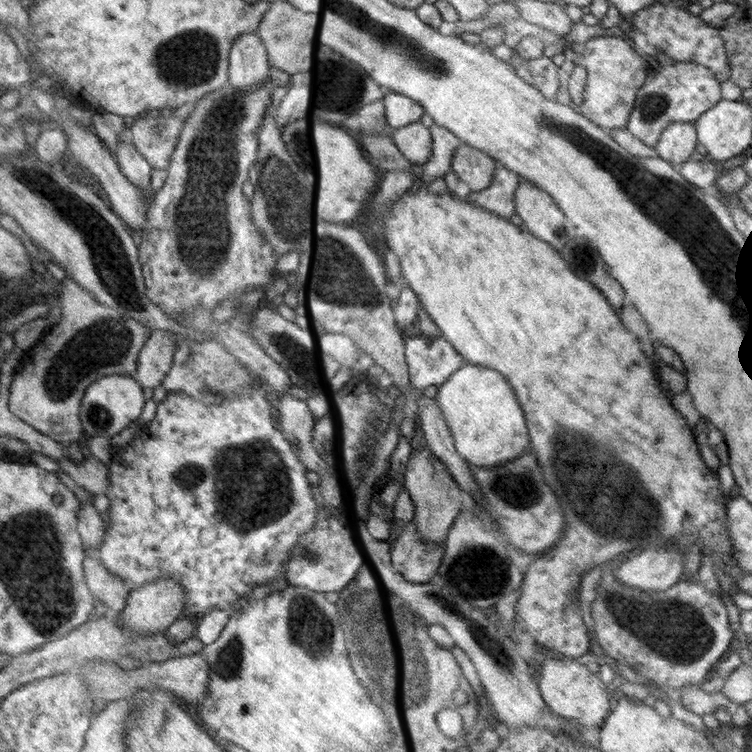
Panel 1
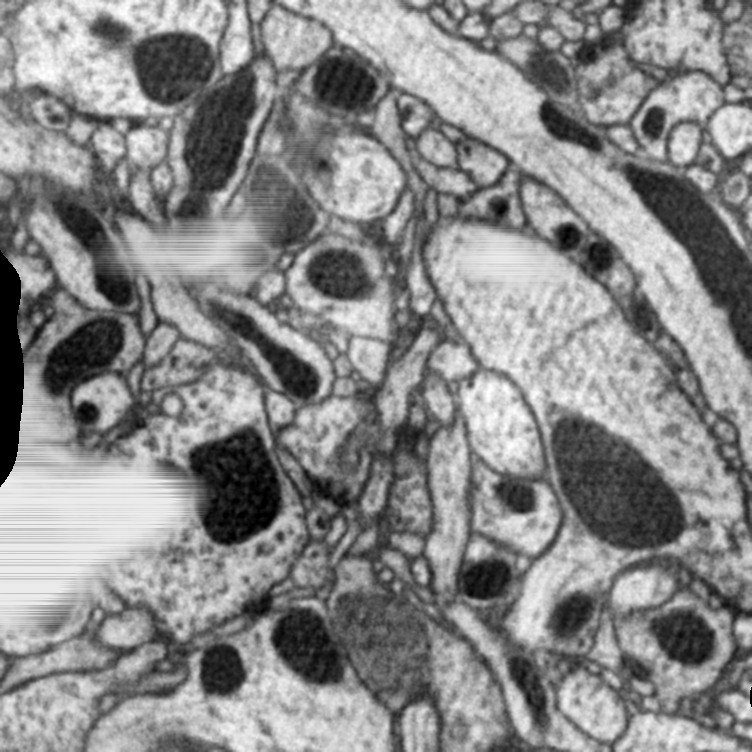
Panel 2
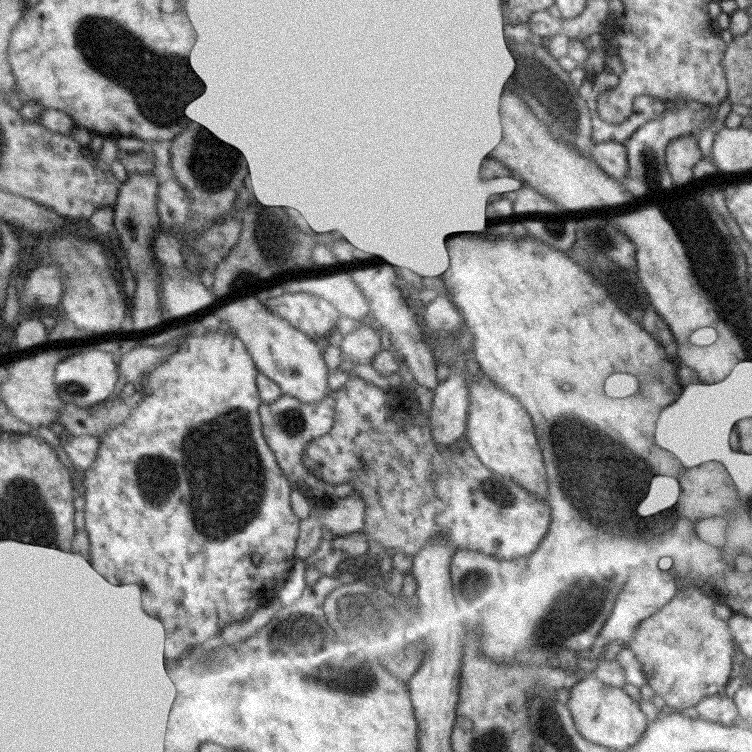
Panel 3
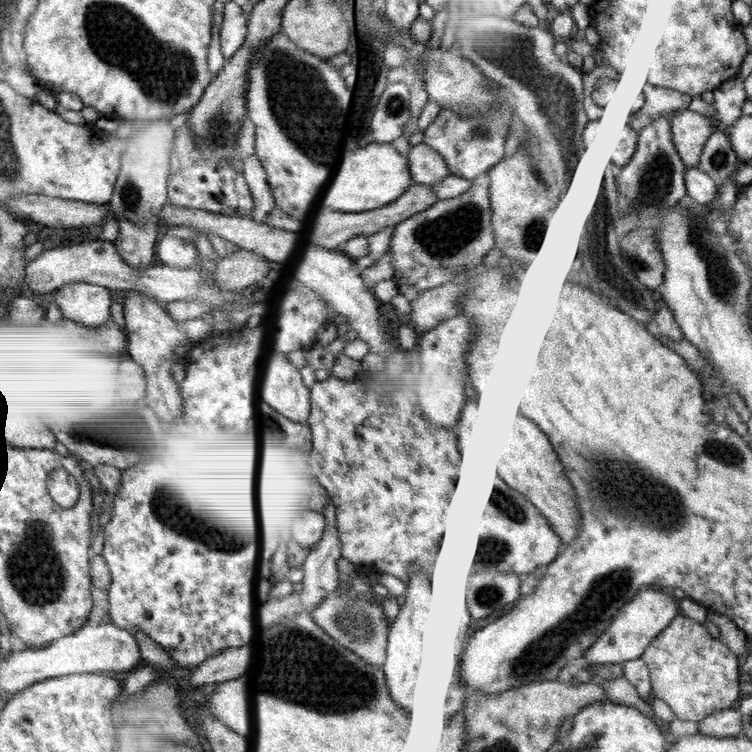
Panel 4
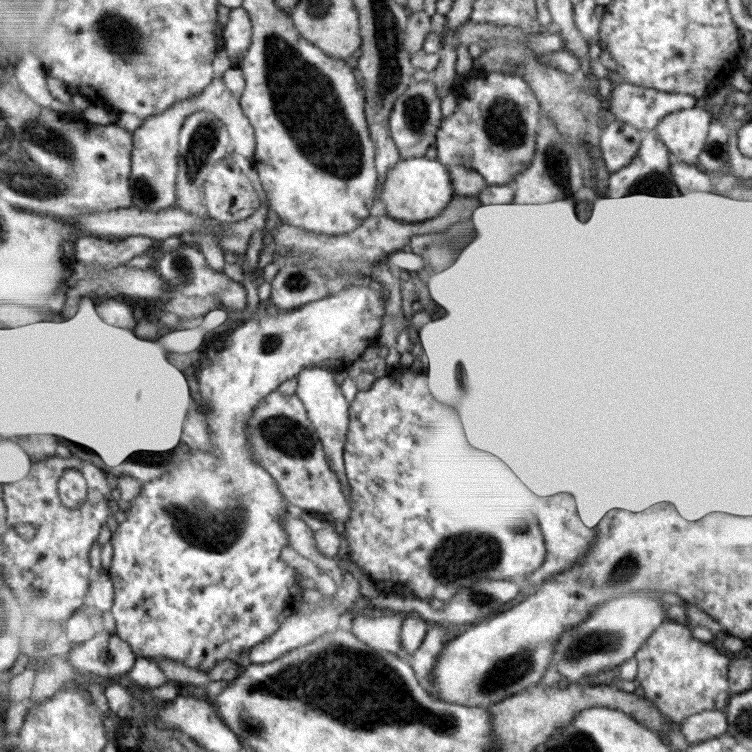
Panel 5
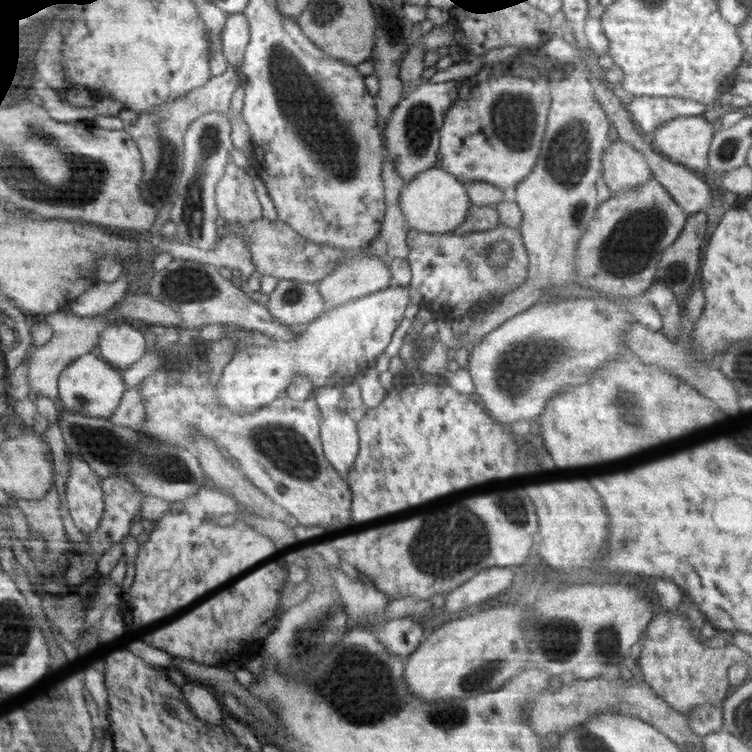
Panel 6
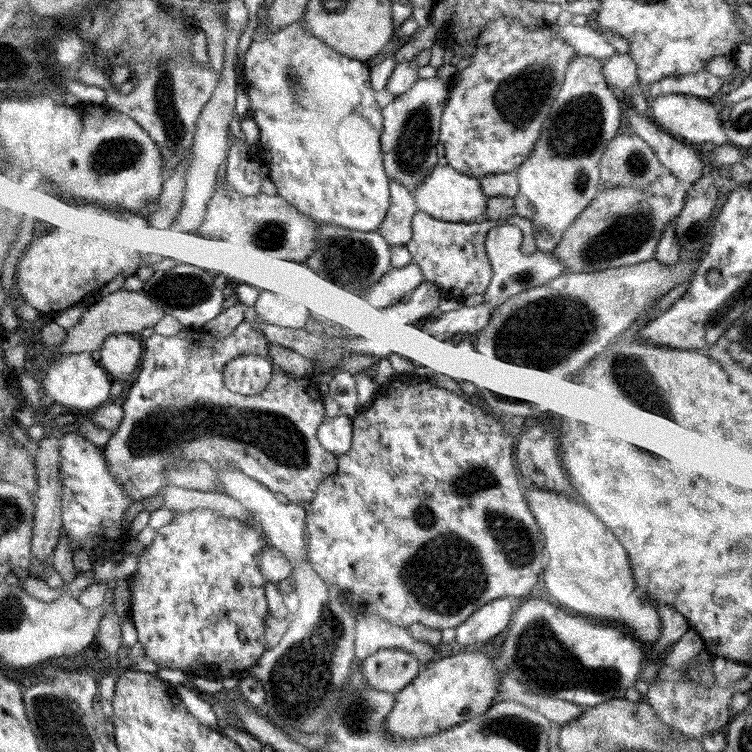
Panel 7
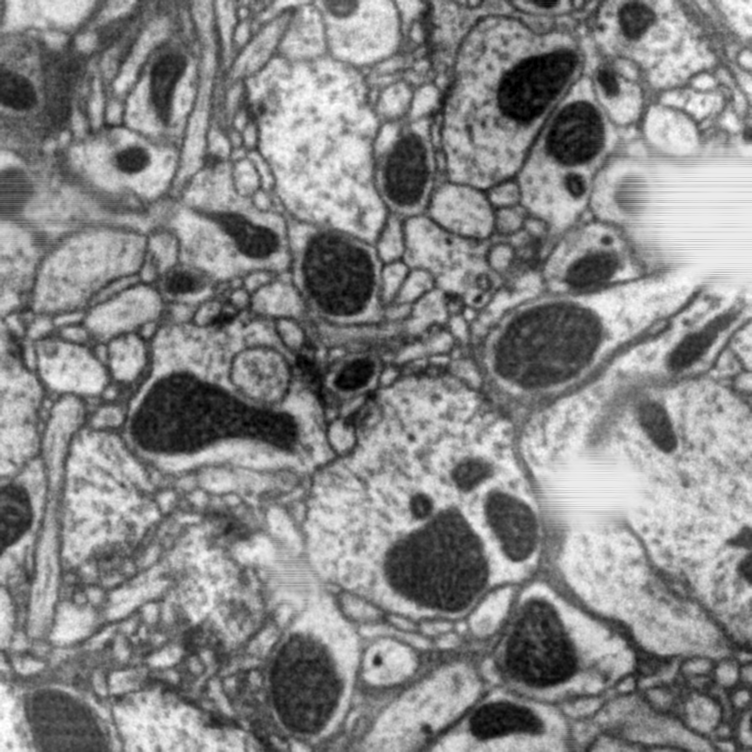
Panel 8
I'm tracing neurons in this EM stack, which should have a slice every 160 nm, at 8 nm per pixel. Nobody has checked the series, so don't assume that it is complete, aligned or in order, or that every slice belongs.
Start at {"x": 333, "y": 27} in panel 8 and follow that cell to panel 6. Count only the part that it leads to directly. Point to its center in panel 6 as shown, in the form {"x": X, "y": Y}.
{"x": 340, "y": 21}

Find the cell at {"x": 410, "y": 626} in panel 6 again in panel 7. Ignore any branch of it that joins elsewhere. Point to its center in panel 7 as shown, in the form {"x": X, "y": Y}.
{"x": 391, "y": 671}

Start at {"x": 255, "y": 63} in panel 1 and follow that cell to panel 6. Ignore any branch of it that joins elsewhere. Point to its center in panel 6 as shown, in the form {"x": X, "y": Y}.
{"x": 235, "y": 36}

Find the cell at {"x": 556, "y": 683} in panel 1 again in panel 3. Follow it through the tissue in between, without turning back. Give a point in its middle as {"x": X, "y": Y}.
{"x": 606, "y": 715}

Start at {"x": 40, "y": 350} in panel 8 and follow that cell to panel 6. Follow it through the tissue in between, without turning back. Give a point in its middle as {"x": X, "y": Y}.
{"x": 92, "y": 387}

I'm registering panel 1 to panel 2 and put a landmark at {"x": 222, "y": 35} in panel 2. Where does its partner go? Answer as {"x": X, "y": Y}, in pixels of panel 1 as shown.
{"x": 232, "y": 34}

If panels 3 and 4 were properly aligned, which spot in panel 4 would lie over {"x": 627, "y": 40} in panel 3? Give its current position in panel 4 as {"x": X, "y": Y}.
{"x": 618, "y": 23}

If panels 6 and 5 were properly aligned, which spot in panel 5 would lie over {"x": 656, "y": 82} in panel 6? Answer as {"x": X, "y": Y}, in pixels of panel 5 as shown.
{"x": 654, "y": 78}

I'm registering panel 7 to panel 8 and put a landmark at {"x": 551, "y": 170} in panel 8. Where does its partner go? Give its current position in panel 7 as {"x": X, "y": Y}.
{"x": 555, "y": 160}

